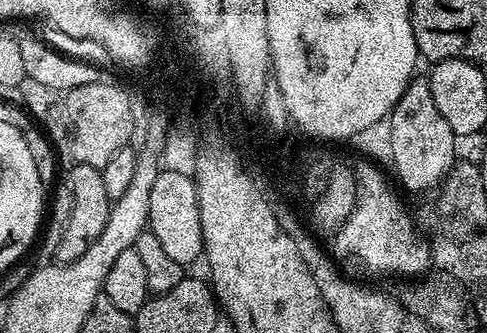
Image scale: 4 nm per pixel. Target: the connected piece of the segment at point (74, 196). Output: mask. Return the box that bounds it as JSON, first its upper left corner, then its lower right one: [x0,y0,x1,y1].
[43,164,113,264]

